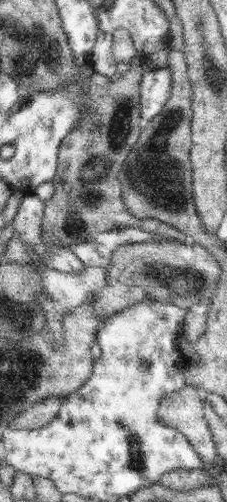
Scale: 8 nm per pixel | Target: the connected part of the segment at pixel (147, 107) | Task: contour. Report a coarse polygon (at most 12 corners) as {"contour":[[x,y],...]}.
{"contour":[[170,69],[141,80],[141,118],[158,116],[172,88]]}

